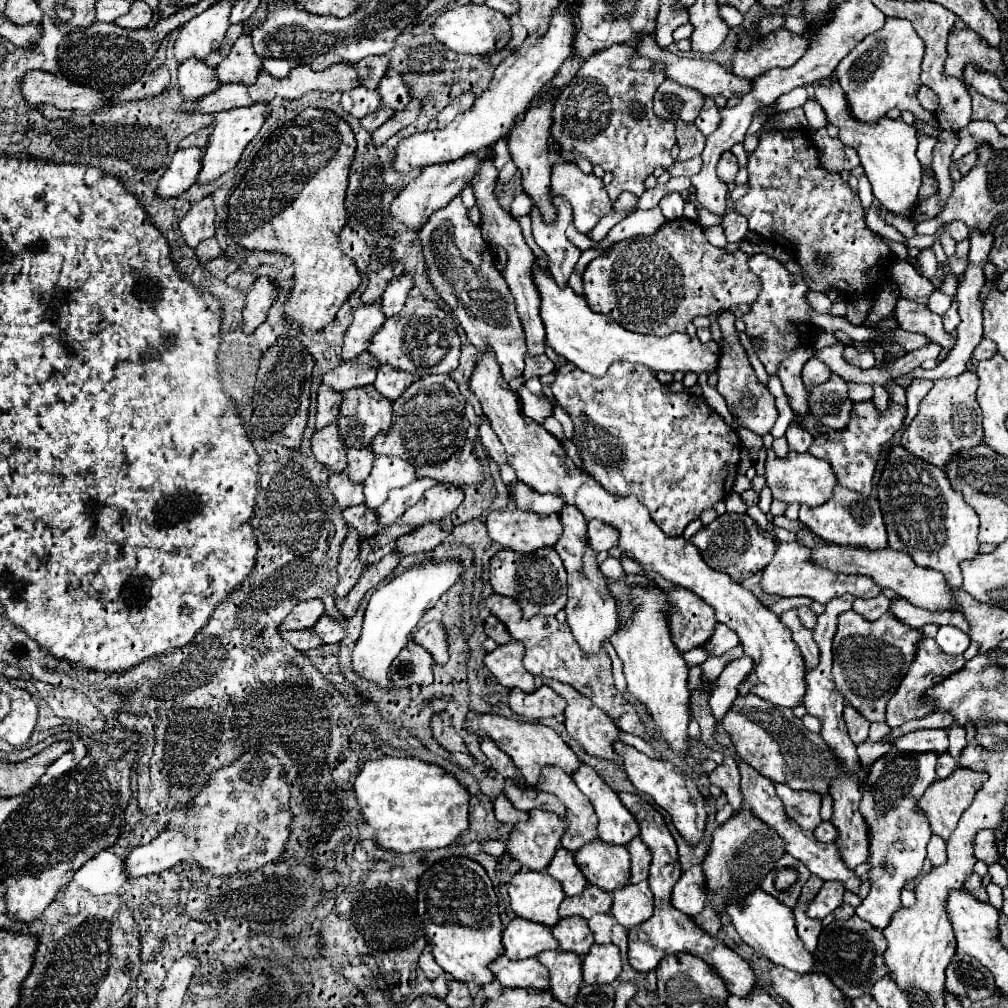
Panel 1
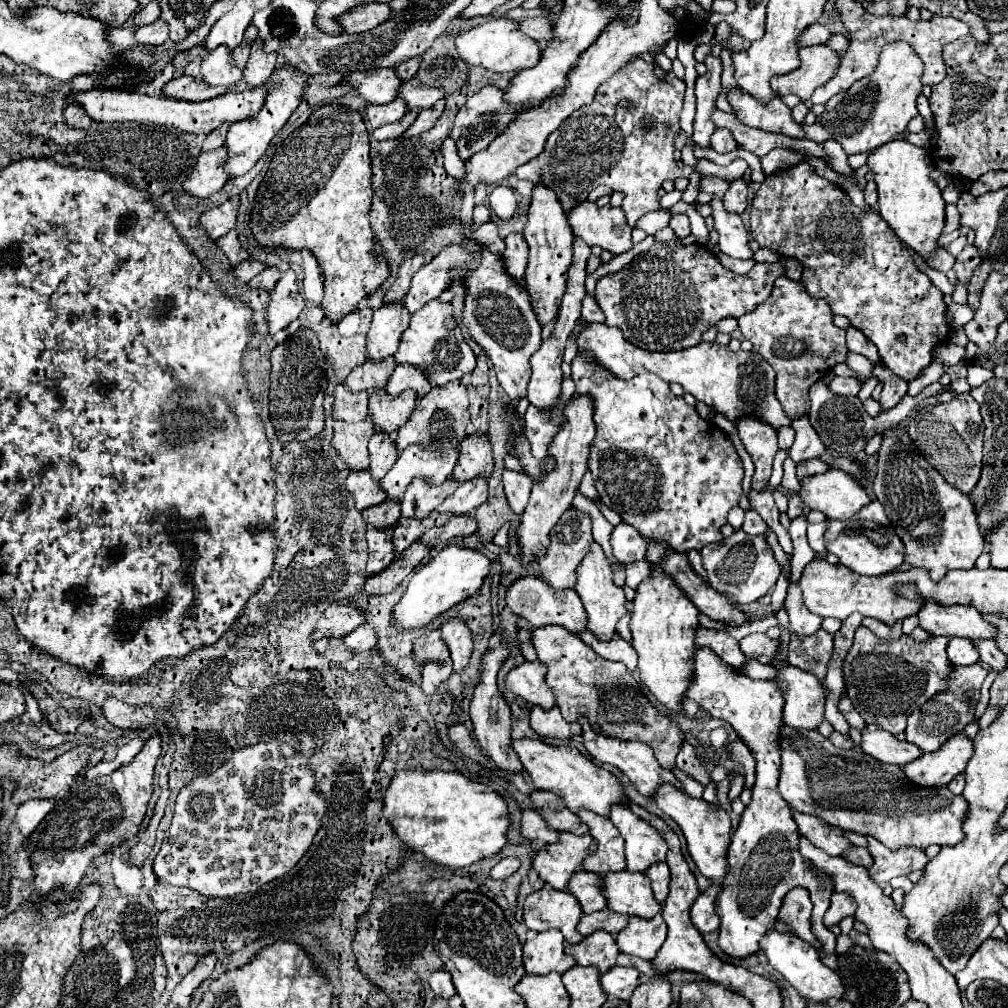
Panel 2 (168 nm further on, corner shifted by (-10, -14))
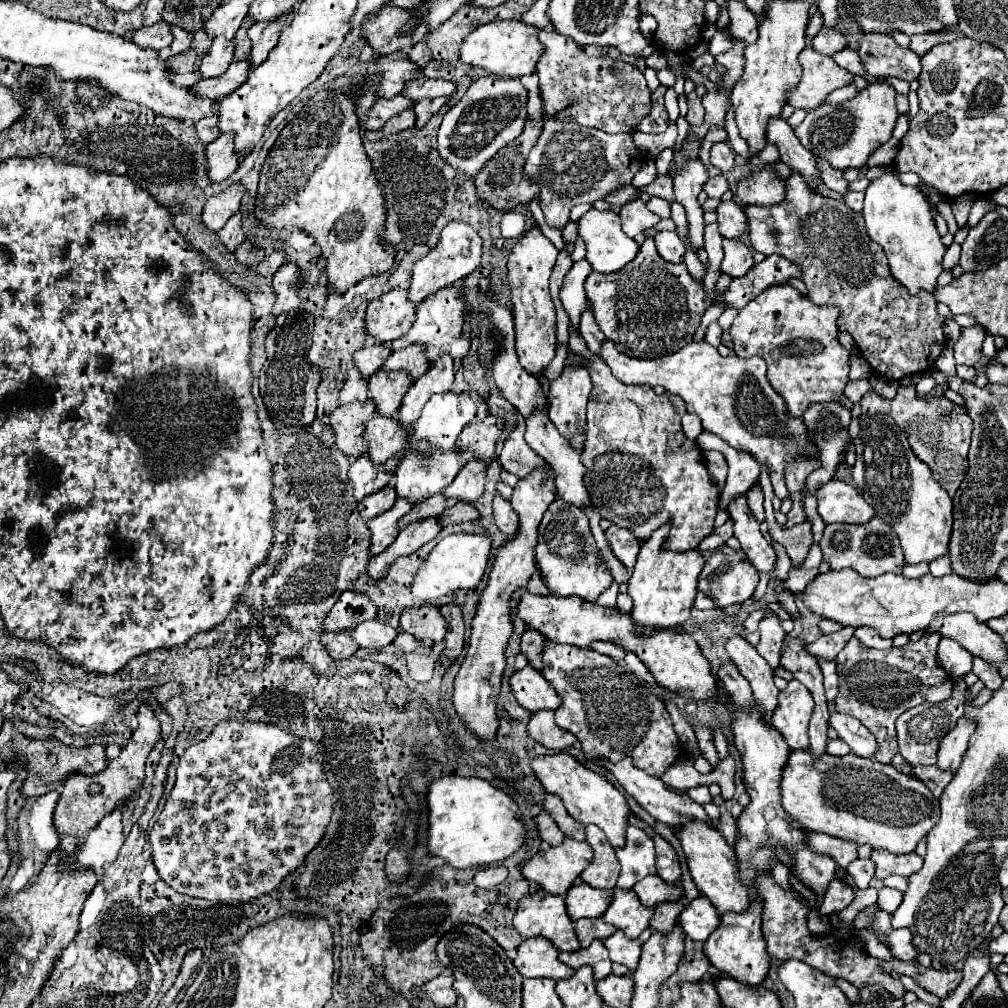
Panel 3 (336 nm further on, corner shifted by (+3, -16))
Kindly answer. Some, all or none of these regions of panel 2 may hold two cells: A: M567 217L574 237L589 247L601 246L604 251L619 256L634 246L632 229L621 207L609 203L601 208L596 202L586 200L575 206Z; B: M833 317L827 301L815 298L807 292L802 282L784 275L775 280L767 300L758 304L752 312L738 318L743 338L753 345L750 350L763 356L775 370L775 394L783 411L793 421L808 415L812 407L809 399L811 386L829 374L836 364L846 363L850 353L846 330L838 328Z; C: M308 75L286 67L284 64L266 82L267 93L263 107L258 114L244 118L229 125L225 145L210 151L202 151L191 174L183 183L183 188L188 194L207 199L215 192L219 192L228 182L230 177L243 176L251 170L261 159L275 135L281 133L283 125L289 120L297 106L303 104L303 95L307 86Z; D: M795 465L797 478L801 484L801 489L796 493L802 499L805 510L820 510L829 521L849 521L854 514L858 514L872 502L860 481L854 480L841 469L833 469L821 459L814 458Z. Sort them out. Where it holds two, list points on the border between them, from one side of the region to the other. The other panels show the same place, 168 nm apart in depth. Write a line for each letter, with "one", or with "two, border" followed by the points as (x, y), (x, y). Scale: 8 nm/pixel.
A: one
B: one
C: two, border (225, 145), (227, 149), (225, 170), (230, 176)
D: two, border (830, 468), (822, 473), (819, 472), (807, 476), (800, 481)

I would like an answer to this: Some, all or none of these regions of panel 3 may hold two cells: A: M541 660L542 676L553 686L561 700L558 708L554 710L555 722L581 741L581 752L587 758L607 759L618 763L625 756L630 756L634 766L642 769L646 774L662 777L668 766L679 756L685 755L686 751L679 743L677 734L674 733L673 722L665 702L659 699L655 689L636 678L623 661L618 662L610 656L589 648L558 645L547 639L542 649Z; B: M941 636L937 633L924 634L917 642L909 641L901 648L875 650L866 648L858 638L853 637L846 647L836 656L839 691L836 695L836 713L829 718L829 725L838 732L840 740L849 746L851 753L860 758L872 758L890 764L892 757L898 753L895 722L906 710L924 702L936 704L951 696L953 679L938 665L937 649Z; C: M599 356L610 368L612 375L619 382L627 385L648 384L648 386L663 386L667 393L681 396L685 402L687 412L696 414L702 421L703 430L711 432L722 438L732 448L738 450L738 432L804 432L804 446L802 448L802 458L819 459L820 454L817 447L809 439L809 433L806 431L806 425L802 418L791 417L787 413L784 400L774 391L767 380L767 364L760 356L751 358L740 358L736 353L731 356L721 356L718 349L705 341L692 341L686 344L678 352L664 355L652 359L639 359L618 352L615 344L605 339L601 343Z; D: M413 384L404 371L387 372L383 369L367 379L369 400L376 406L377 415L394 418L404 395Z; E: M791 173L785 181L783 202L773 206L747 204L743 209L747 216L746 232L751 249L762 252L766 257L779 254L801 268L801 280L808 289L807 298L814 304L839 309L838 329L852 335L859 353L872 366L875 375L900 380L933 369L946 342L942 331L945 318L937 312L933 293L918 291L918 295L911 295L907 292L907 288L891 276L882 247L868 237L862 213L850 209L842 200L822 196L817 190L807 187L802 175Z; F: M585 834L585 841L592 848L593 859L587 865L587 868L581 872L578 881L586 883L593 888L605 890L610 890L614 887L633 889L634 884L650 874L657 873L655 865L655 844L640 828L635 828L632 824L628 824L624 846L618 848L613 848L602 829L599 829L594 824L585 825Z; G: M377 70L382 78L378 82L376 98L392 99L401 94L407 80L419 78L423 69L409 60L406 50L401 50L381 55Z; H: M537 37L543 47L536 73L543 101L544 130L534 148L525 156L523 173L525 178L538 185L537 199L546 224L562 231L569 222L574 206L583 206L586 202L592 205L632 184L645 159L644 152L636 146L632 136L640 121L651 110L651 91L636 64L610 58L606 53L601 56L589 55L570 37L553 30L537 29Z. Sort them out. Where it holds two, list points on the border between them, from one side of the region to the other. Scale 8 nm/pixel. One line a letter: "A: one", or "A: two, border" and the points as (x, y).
A: one
B: two, border (837, 712), (856, 717), (869, 730), (877, 742), (875, 756)
C: one
D: one
E: one
F: two, border (615, 848), (615, 856), (620, 865), (620, 871), (615, 883), (616, 886)
G: one
H: two, border (545, 118), (570, 118), (582, 126), (593, 126), (609, 132), (634, 129)

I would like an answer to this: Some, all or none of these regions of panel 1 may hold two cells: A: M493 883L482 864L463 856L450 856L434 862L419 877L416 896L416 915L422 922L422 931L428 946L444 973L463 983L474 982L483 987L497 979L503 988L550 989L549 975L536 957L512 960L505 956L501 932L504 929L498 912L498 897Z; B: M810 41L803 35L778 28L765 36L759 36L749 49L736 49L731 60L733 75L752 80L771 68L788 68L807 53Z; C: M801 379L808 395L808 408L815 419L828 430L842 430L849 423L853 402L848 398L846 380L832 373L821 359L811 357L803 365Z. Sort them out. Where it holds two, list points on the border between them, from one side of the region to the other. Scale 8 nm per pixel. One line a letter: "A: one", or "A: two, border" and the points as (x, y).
A: two, border (502, 953), (497, 955), (488, 964), (488, 969), (494, 978)
B: one
C: two, border (832, 373), (827, 379), (817, 385), (809, 395)

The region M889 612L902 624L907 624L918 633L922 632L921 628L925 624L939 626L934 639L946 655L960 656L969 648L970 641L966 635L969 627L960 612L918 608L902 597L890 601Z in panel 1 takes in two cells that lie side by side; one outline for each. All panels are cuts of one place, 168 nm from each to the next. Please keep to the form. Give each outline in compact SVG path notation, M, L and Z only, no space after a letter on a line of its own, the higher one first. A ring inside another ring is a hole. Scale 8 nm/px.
M898 597L890 601L889 612L898 618L902 624L913 628L921 633L921 628L925 624L936 624L937 626L952 625L957 626L963 632L969 630L965 617L960 612L929 610L928 608L918 608L917 605L911 604L909 600Z
M943 625L934 637L942 652L950 656L960 656L969 648L969 638L957 626Z

